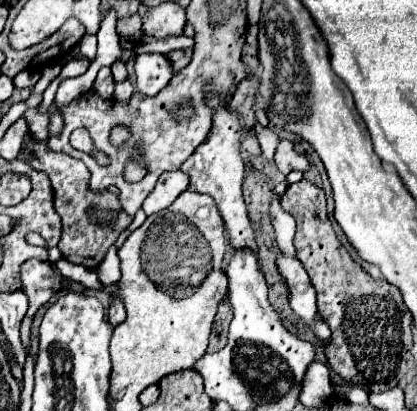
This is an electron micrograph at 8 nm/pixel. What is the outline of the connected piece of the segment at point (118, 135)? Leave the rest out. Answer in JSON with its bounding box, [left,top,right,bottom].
[110,125,131,146]

